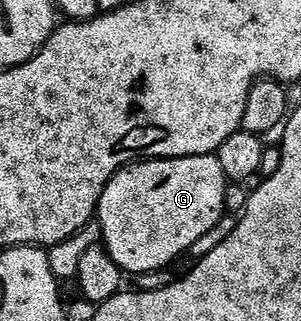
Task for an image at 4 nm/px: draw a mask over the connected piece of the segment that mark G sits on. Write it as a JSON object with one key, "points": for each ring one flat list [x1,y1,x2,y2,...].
{"points":[[216,154,210,156,183,156,182,158,174,158,173,160,146,160,130,164,126,168,120,169,119,172,115,172,113,176,109,178,108,185,105,186,104,192,100,195,98,223,100,225,102,247,120,268,121,273,156,272,159,268,164,268,167,264,174,263,180,255,183,257,185,253,187,253,188,248,192,247,192,245,198,241,198,238,210,233,214,226,223,219,226,215,224,203,228,200,228,187,230,187,230,181,222,170,222,162,220,161,219,155]]}

